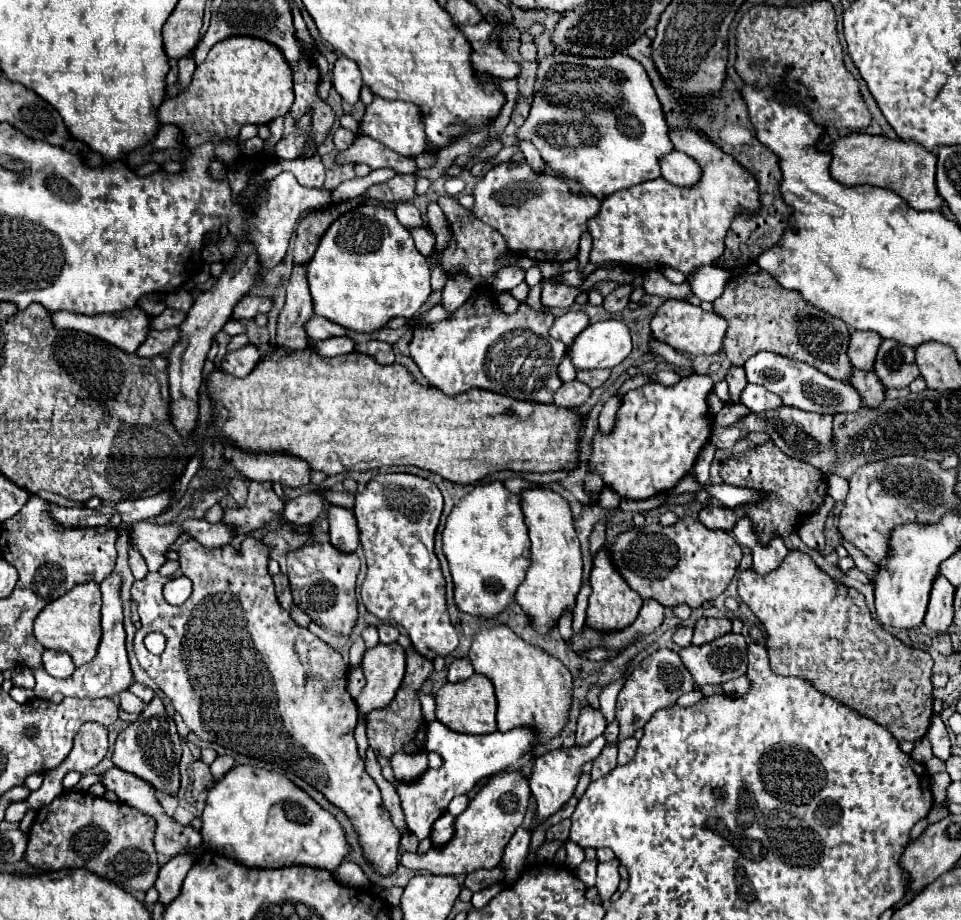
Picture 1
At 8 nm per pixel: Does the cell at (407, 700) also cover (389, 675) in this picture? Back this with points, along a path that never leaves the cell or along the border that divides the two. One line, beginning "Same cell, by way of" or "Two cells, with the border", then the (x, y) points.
Two cells, with the border (366, 715), (389, 706), (390, 702), (394, 699), (405, 676), (405, 650)

